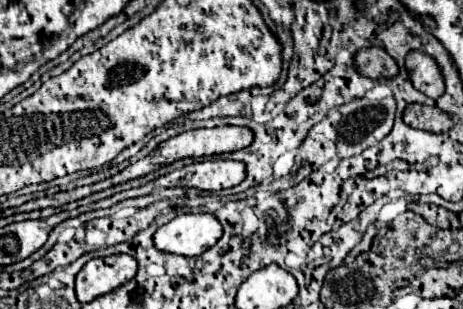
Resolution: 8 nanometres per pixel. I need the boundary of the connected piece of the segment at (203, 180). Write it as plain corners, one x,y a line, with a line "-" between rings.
204,160
204,162
194,162
190,166
184,166
180,170
174,170
170,172
168,176
164,178
158,178
158,180
152,180
140,188
134,188
134,190
128,190
128,192
120,192
112,198
106,198
106,200
100,200
100,202
94,202
94,204
88,204
88,206
80,206
78,212
72,212
72,216
80,216
84,212
90,212
90,210
98,210
98,208
110,208
112,204
120,202
120,200
126,200
126,198
138,198
138,196
144,196
144,194
150,194
152,188
156,186
166,186
166,188
174,188
174,186
192,186
192,188
198,188
198,190
222,190
222,188
232,188
236,184
240,184
242,180
246,178
246,164
244,162
236,162
236,160

